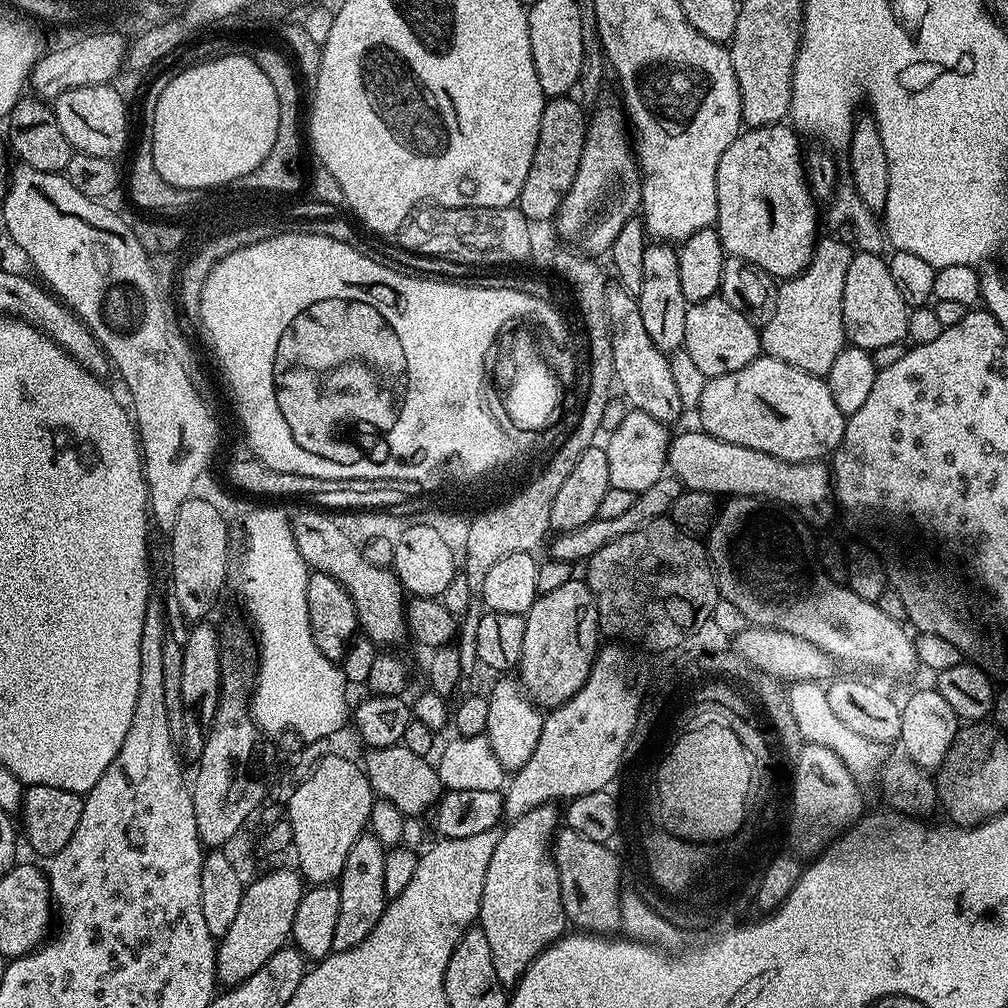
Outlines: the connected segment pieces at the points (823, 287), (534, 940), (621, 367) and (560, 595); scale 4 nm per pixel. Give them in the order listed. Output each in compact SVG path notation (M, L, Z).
M839 238L832 240L817 239L812 260L797 276L783 281L776 289L776 305L774 314L765 320L759 329L760 346L765 356L773 356L790 366L798 366L798 370L806 370L821 378L827 377L830 366L834 366L834 358L846 346L844 335L844 319L842 318L842 290L846 290L846 270L850 270L854 252L845 241Z
M555 803L543 804L511 821L509 828L501 831L498 846L494 846L494 854L490 854L490 866L486 866L478 927L490 942L494 974L498 974L498 982L506 986L518 983L534 958L566 932L562 890L556 863L552 860L552 837L562 820L556 808Z
M615 282L609 283L606 314L610 318L614 380L618 388L624 391L623 399L633 409L658 418L664 425L675 425L686 409L678 398L677 387L674 386L669 357L662 350L658 350L650 334L646 334L646 326L642 323L642 310L636 296Z
M579 578L562 582L555 590L537 595L524 621L526 634L522 634L518 683L533 704L551 710L578 694L596 660L602 629L592 589Z

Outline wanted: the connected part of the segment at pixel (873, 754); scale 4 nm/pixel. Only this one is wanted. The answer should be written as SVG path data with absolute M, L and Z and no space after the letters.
M801 680L793 683L787 689L790 710L793 711L794 720L800 731L801 741L817 744L818 746L826 746L826 750L834 750L834 754L838 754L838 758L842 758L844 765L854 774L868 772L877 763L876 768L881 763L881 745L875 744L870 738L862 738L862 734L856 733L855 730L850 730L850 726L846 726L846 722L841 722L831 712L830 702L826 702L824 689L825 685L823 683L810 680Z

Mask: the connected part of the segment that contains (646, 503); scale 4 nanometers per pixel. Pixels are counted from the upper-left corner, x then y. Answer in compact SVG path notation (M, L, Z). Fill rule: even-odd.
M666 474L662 478L658 478L658 482L654 482L654 486L635 493L629 508L623 511L618 518L597 518L586 526L578 526L578 530L553 535L551 537L551 540L553 539L552 552L550 552L551 559L567 560L569 562L587 561L598 550L602 550L602 546L612 542L614 538L621 537L622 534L628 534L635 528L641 528L642 525L649 524L651 520L667 517L674 502L680 497L681 491L682 485L678 477Z

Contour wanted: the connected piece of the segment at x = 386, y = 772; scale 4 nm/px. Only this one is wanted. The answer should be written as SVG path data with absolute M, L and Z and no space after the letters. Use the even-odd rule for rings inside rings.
M403 742L385 748L368 748L365 753L362 767L368 775L373 793L379 799L394 802L394 806L398 806L406 818L420 816L424 811L427 813L440 799L442 785L439 771L433 765L431 768L425 757L413 754Z

